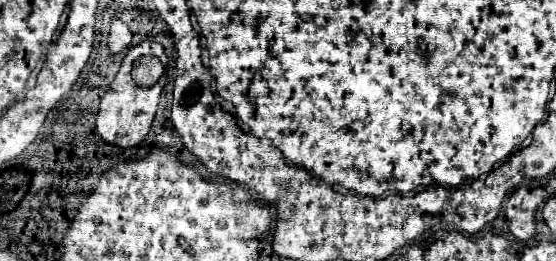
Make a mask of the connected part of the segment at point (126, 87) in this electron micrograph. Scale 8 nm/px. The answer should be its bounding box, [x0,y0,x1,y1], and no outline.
[96,41,168,149]

